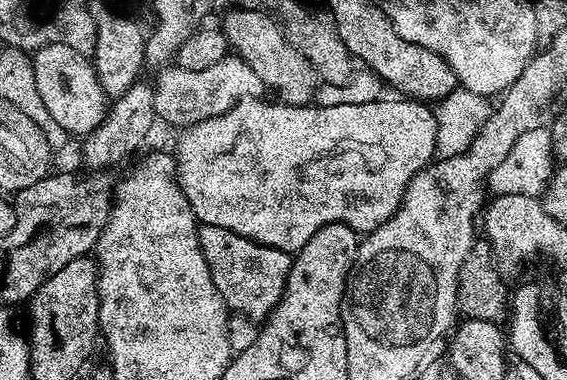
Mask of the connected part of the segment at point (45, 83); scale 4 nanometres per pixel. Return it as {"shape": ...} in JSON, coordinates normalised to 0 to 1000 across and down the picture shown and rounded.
{"shape":[[[97,113],[63,132],[55,153],[65,239],[93,318],[129,361],[152,361],[164,350],[178,329],[192,266],[159,147],[118,116]]]}

